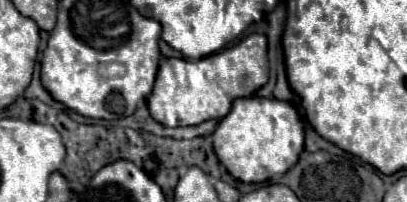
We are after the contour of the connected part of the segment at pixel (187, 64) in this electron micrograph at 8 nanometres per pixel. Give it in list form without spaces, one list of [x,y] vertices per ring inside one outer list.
[[[252,33],[234,47],[222,49],[198,61],[183,57],[164,59],[160,63],[154,89],[148,97],[148,111],[164,127],[200,125],[208,119],[220,121],[230,111],[234,99],[254,95],[268,79],[267,38]]]

